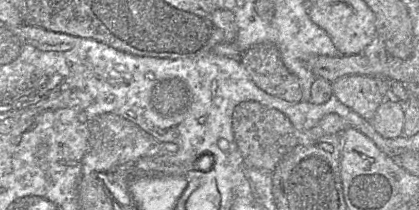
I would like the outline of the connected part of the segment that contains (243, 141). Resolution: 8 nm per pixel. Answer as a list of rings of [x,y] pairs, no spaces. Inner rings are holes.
[[[254,101],[242,102],[236,106],[232,128],[244,160],[259,170],[273,172],[279,162],[301,142],[301,134],[282,112]]]

